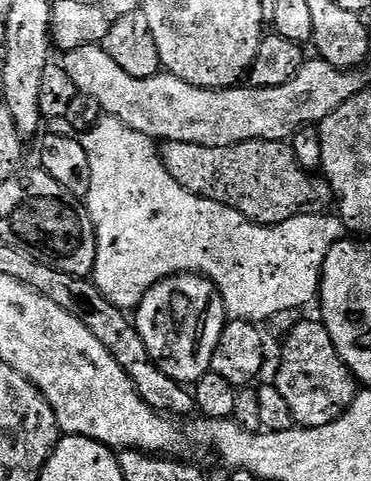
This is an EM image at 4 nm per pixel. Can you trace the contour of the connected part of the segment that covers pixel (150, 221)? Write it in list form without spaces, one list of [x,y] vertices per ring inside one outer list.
[[[103,116],[100,119],[81,138],[85,156],[89,156],[89,192],[85,205],[97,240],[93,281],[118,310],[134,311],[149,288],[174,274],[202,274],[208,278],[219,292],[224,311],[240,322],[267,324],[277,312],[302,311],[303,306],[310,302],[312,305],[318,299],[325,256],[329,256],[329,248],[333,248],[337,240],[334,217],[304,212],[281,224],[258,226],[241,216],[241,212],[225,208],[225,204],[193,196],[193,192],[181,188],[163,167],[152,139],[116,118]]]

